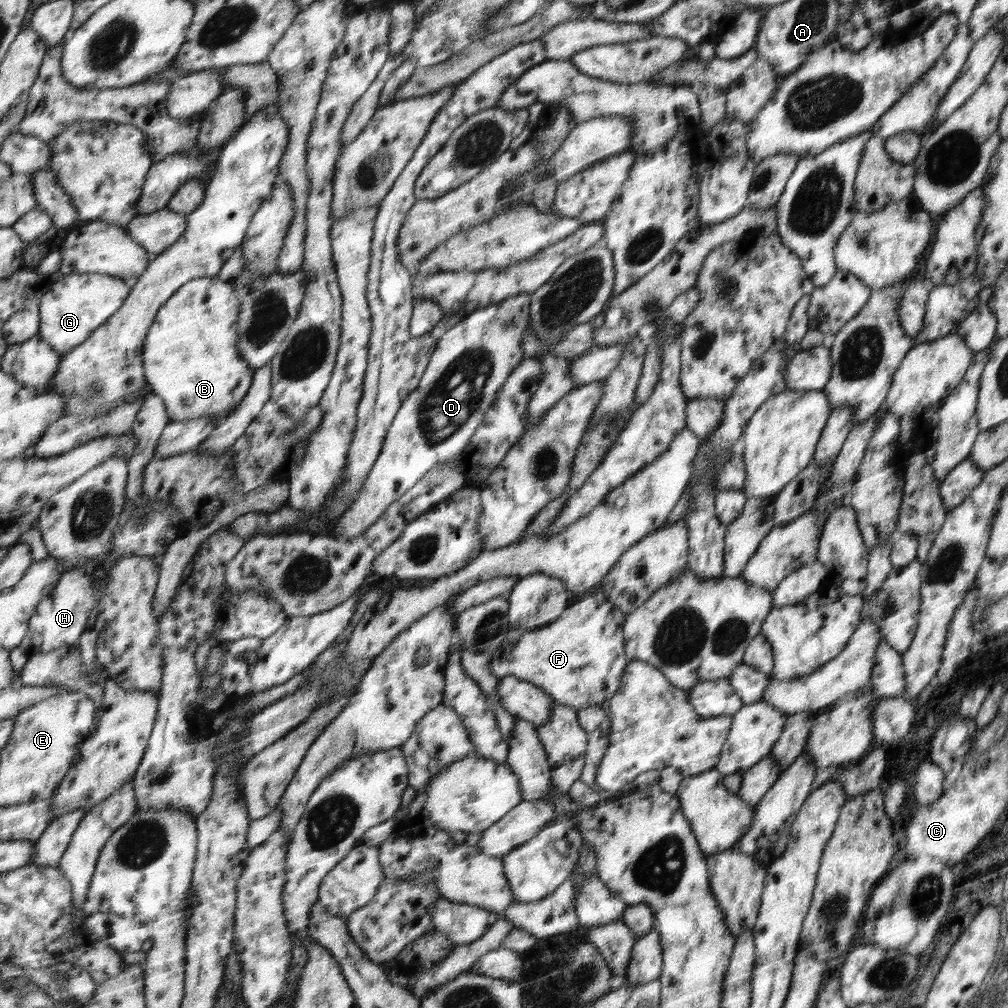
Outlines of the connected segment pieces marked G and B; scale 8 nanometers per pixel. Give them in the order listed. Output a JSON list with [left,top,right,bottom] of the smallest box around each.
[[40,273,132,353],[143,275,254,423]]

